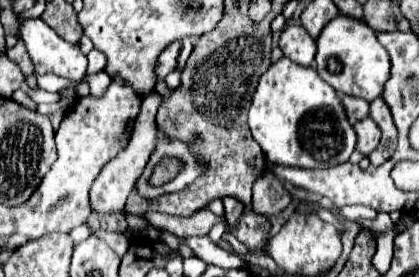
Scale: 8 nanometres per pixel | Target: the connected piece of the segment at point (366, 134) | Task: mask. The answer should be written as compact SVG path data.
M371 117L361 119L355 123L353 129L357 131L357 147L355 149L363 155L369 155L371 151L375 151L375 147L379 145L379 139L381 139L381 131L373 119Z

